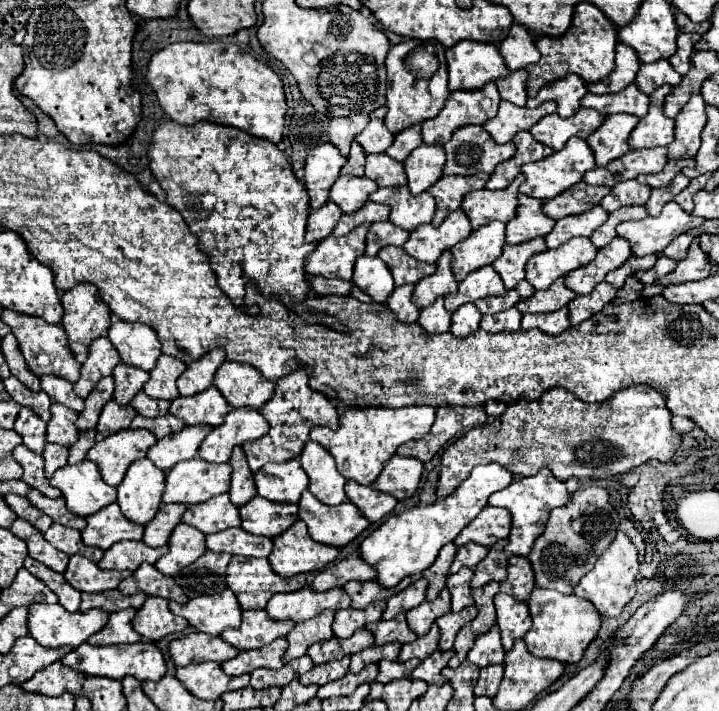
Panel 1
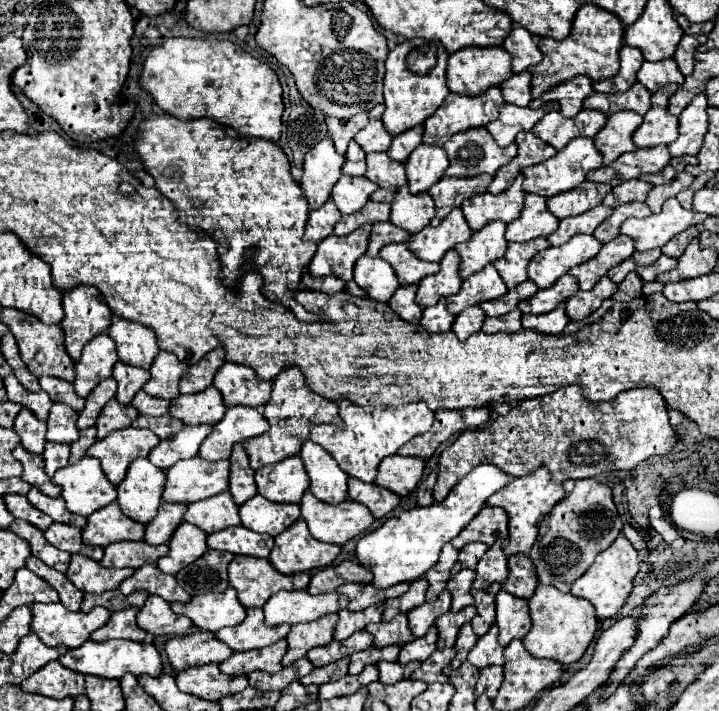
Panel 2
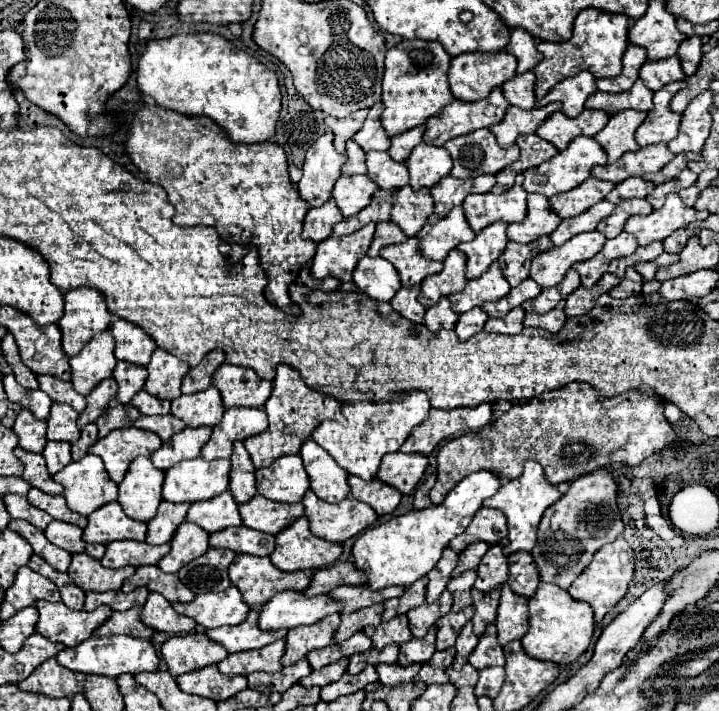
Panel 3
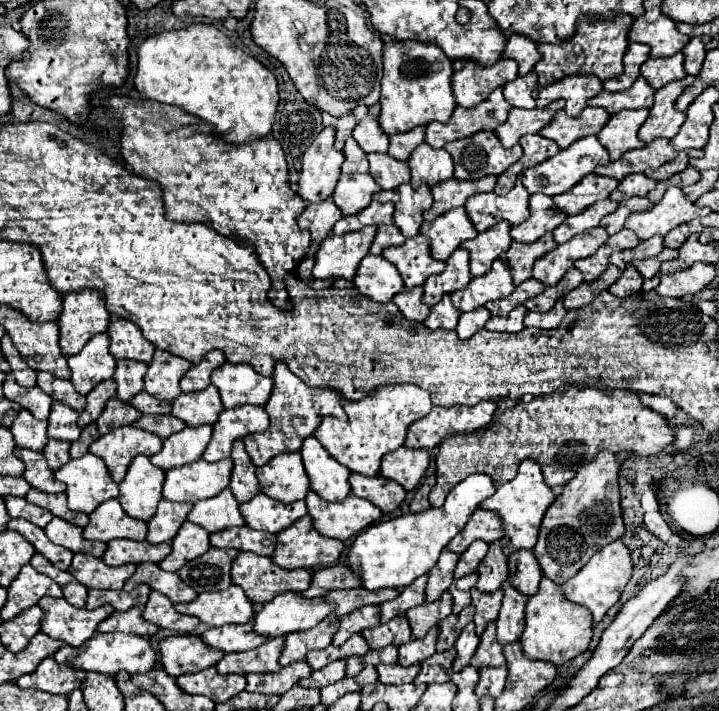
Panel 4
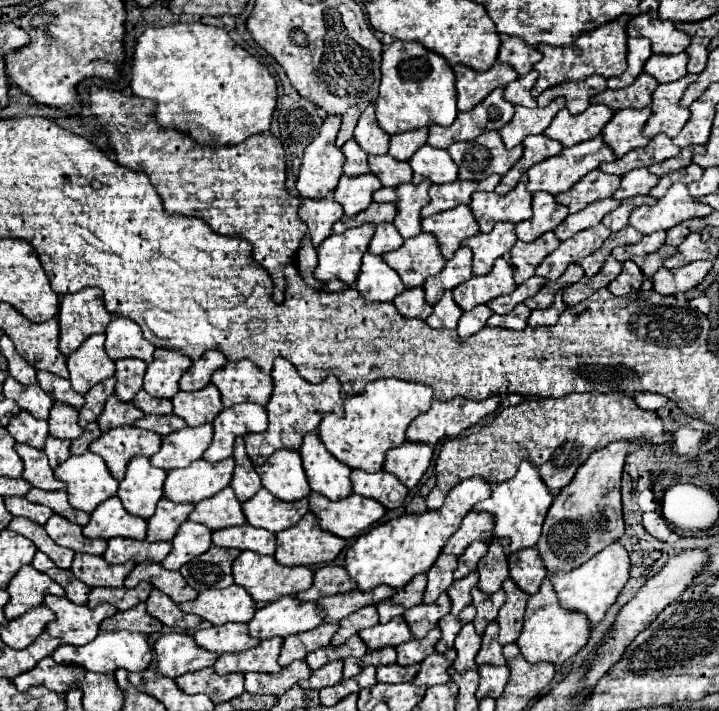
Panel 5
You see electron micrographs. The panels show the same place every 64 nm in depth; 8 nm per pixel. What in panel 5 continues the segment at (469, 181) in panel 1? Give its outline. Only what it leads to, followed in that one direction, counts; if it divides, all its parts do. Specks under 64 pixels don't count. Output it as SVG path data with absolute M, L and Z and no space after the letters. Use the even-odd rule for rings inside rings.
M488 176L480 182L464 182L464 180L454 180L450 184L432 184L430 186L430 204L422 208L422 218L434 216L438 212L456 208L460 204L470 204L470 196L476 190L494 190L496 184L500 182L500 176Z

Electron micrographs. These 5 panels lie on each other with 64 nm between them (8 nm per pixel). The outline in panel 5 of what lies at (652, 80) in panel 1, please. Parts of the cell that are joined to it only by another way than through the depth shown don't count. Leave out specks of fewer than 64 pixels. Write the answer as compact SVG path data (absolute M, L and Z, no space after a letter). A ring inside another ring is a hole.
M680 52L676 56L656 56L652 54L648 58L648 62L644 64L644 72L654 76L658 84L666 84L666 82L674 82L684 78L686 72L686 64L688 64L688 54Z

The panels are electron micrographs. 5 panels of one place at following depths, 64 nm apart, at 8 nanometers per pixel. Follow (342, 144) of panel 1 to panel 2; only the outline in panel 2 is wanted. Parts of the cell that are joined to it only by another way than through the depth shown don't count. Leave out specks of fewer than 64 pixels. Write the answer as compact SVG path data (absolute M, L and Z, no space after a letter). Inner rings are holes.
M362 112L362 114L348 118L348 120L326 118L326 124L328 124L328 132L330 132L330 138L332 138L338 154L346 154L348 142L356 136L358 130L362 130L368 124L368 114Z

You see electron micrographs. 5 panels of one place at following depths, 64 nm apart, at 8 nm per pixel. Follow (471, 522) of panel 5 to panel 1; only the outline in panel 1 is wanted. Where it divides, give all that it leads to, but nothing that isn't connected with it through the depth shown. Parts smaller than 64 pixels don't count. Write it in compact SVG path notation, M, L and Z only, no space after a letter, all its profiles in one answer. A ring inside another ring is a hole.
M486 506L484 512L480 512L480 516L476 516L476 520L472 520L472 524L460 532L454 544L464 546L468 542L476 542L490 548L496 540L508 538L508 534L510 534L510 512L506 508Z

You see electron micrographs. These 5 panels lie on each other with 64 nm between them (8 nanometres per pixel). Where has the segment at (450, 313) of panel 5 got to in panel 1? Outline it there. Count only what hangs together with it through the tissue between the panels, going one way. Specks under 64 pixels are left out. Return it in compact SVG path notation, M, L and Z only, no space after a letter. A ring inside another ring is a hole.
M436 298L436 302L428 308L420 310L418 324L428 332L448 332L450 330L450 312L444 308L442 298Z

